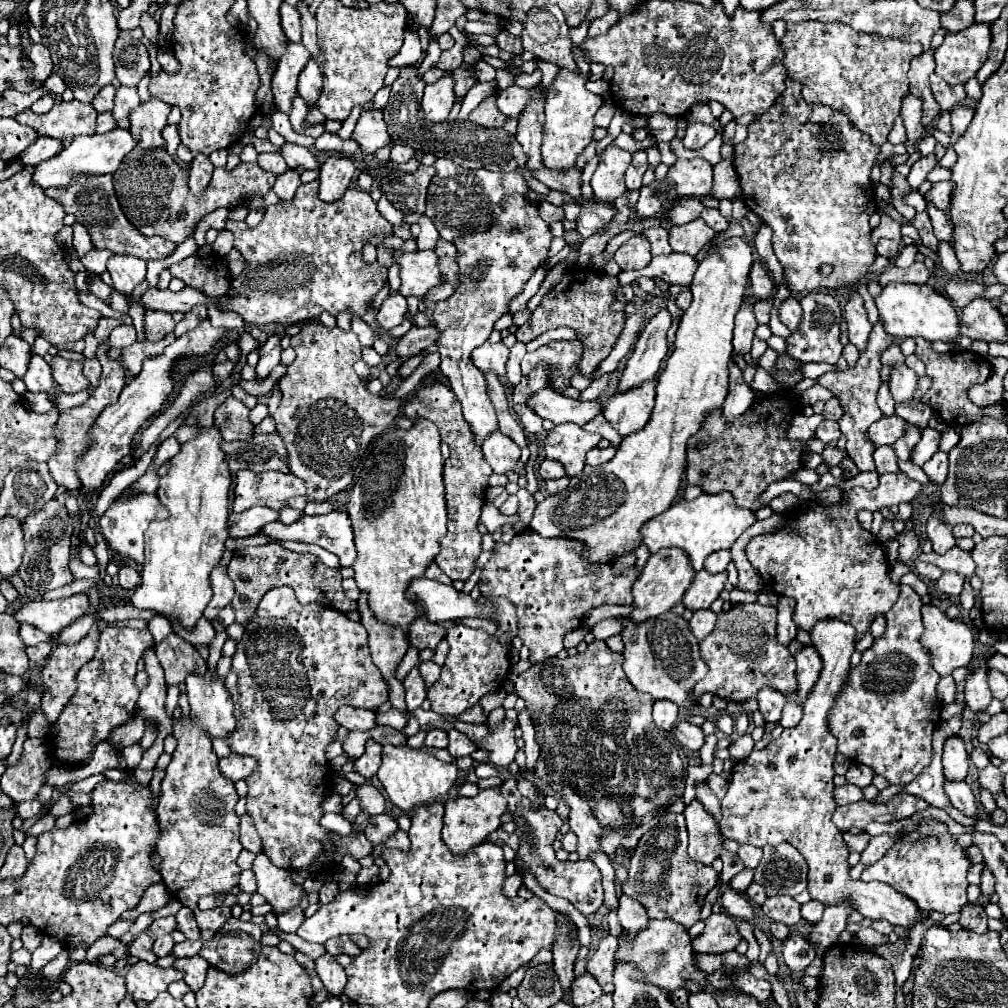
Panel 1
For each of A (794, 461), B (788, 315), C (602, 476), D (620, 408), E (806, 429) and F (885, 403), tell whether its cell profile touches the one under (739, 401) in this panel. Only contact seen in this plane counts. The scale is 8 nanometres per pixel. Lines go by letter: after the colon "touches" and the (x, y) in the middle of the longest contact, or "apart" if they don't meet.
A: touches (740, 415)
B: apart
C: touches (727, 383)
D: apart
E: apart
F: apart

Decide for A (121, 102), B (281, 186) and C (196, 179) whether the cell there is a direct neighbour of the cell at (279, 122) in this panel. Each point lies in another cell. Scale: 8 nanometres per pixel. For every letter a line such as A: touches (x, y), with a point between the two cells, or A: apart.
A: apart
B: apart
C: apart

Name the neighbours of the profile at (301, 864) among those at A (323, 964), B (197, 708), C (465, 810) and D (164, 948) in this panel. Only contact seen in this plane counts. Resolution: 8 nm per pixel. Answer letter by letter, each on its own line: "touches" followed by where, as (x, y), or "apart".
A: apart
B: touches (233, 709)
C: apart
D: apart

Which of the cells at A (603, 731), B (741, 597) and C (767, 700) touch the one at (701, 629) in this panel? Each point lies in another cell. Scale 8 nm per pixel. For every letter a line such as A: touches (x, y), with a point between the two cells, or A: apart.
A: apart
B: apart
C: apart

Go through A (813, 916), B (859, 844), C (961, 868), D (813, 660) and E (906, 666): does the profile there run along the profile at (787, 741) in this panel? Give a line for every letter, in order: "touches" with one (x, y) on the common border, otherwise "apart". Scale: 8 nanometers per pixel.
A: touches (818, 901)
B: touches (845, 843)
C: touches (894, 890)
D: touches (817, 676)
E: touches (829, 710)

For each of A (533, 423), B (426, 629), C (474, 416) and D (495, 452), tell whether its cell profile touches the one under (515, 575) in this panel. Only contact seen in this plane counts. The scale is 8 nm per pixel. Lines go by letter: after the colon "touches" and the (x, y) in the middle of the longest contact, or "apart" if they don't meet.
A: apart
B: apart
C: apart
D: apart

